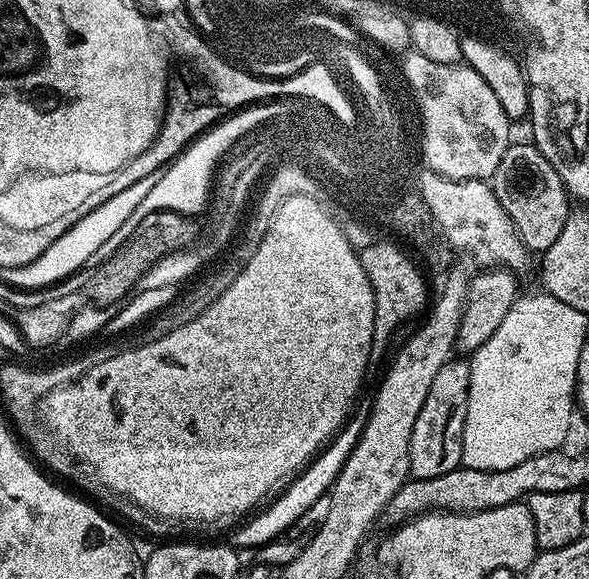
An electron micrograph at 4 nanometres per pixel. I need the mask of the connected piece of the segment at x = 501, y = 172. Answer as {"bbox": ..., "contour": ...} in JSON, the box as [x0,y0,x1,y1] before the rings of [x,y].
{"bbox":[492,144,572,252],"contour":[[[532,144],[510,145],[504,152],[504,160],[500,160],[500,168],[496,168],[492,185],[496,200],[500,200],[504,212],[508,212],[527,251],[543,252],[552,247],[570,216],[572,199],[552,164],[544,160],[540,151]]]}

